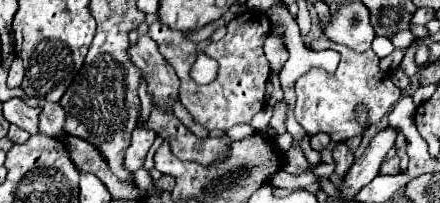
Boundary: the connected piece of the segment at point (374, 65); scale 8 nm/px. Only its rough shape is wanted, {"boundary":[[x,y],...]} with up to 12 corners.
{"boundary":[[336,50],[336,74],[312,68],[296,82],[298,124],[334,142],[362,136],[356,106],[378,124],[402,90],[374,50]]}

